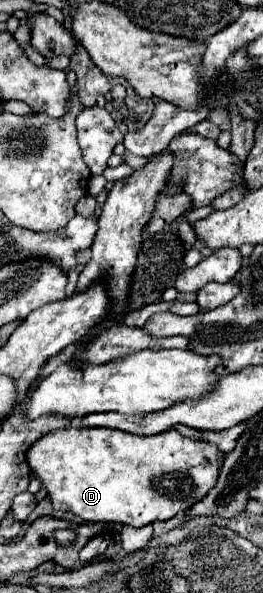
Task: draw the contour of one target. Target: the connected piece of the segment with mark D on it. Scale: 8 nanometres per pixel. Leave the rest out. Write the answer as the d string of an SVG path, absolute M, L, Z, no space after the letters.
M64 427L40 437L26 451L30 471L42 481L54 509L72 511L82 521L122 523L142 527L152 521L166 521L178 511L200 501L216 483L220 469L220 451L206 441L194 441L168 429L158 435L132 435L104 427Z

